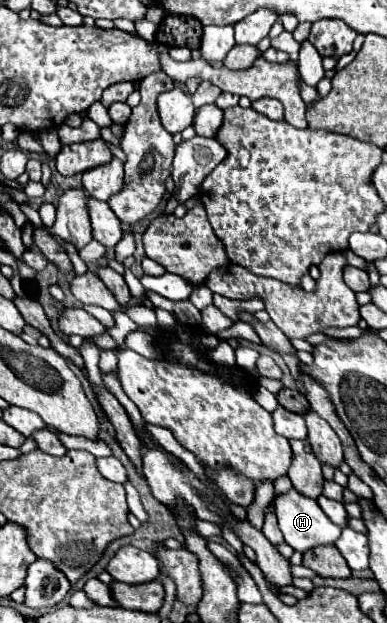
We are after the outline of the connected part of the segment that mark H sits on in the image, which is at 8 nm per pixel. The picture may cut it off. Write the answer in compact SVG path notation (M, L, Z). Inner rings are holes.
M292 488L288 494L276 498L276 516L278 516L278 526L280 526L282 534L284 534L284 540L286 540L294 550L298 550L298 552L302 552L302 554L308 552L308 550L312 550L312 548L316 548L316 546L336 544L336 540L338 540L340 534L342 534L342 528L336 526L336 524L322 512L322 508L318 506L316 500L304 498L304 496L298 494L294 488Z

